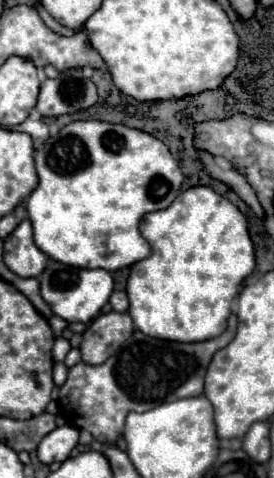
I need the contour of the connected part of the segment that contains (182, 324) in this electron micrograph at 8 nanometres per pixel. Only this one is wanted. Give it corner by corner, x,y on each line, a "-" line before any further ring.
195,186
181,192
169,208
145,214
139,232
149,242
151,254
131,266
127,280
129,316
133,318
135,328
147,336
157,336
159,340
193,342
217,338
227,328
231,302
235,300
239,286
255,268
255,250
245,216
211,188

